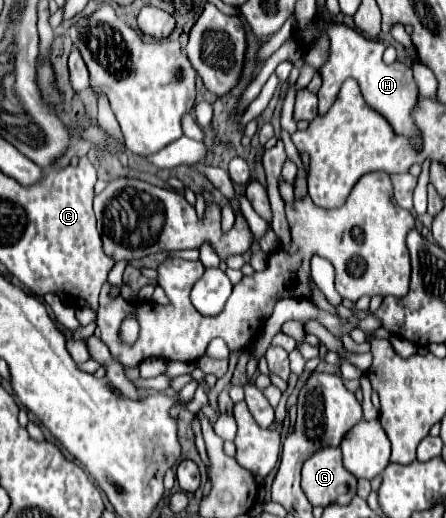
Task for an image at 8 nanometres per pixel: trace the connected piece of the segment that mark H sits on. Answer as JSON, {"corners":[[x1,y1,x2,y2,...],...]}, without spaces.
{"corners":[[322,23,322,25,326,27,328,37,330,37,330,57,320,71,322,79,324,79,324,85,318,91,320,115,326,115,328,109,334,105,342,83,346,79,356,79,366,103,374,111,384,115,384,119,390,123,390,127,396,131,396,135,408,137,412,141,412,147,416,151,420,151,422,149,422,143,420,143,422,137,420,137,420,129,416,127,414,117,412,117,420,95,418,95,418,85,414,81,414,75,412,75,412,67,406,63,400,63,400,61,386,65,382,59,382,53,386,49,384,43,370,41,362,33,358,33,346,25,338,25,338,23]]}

